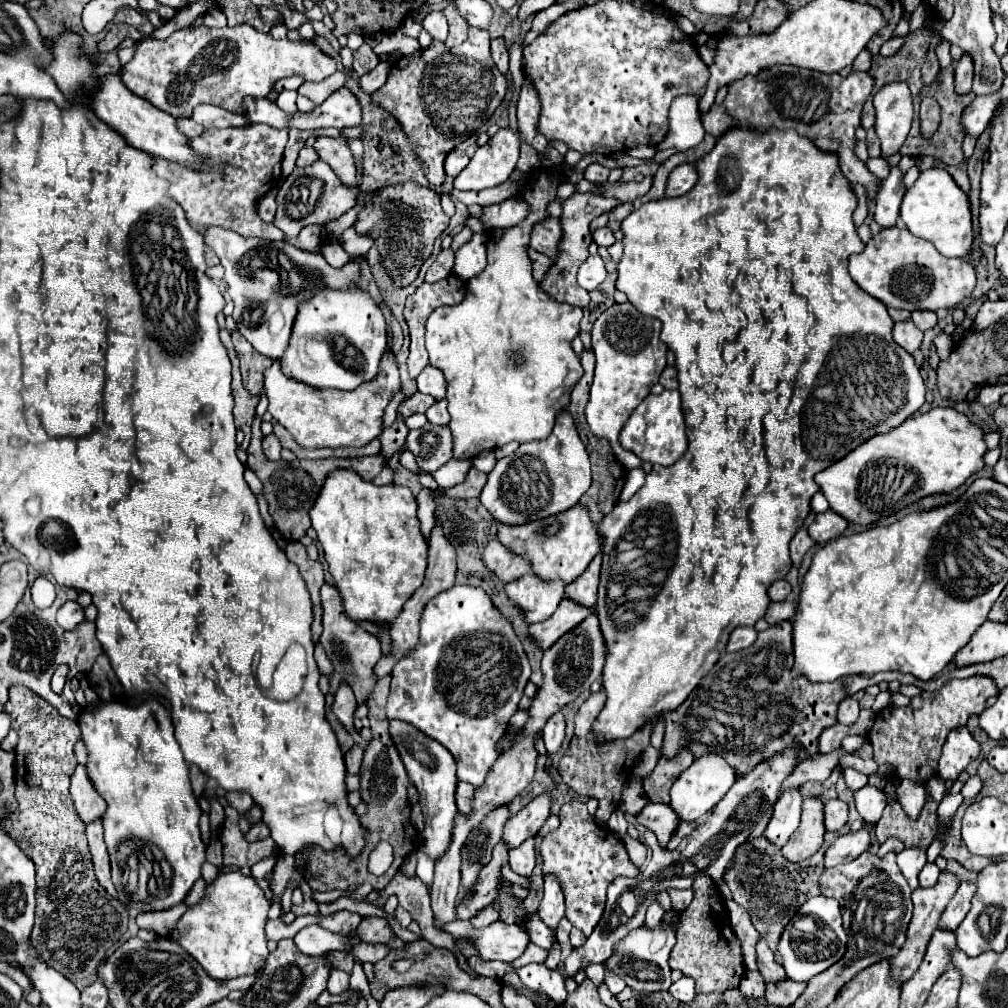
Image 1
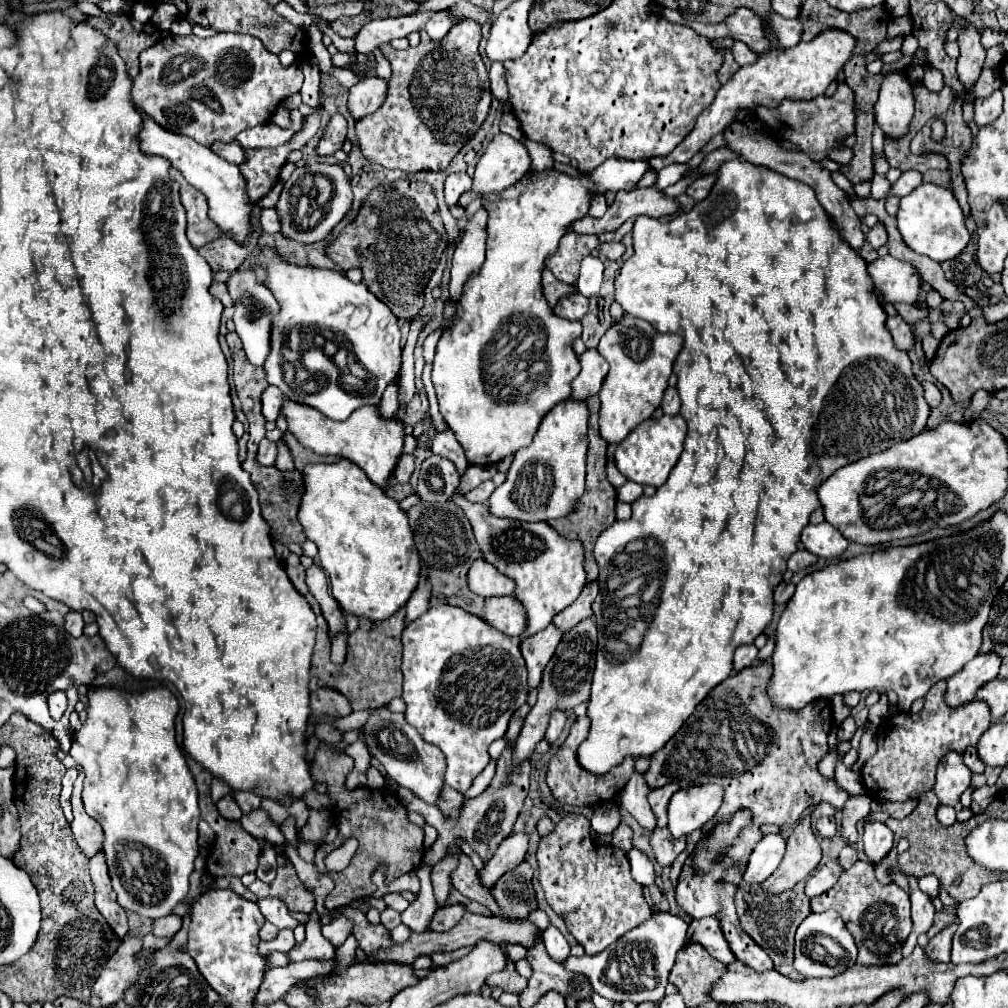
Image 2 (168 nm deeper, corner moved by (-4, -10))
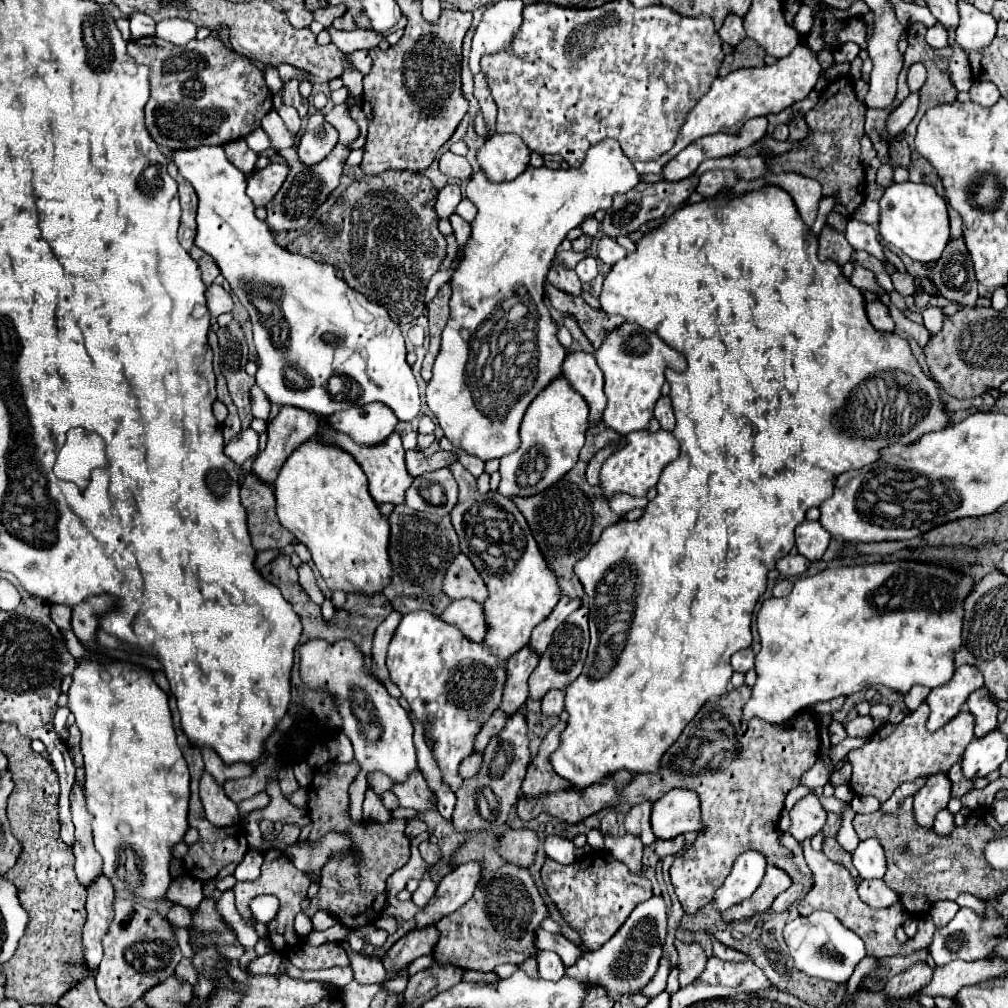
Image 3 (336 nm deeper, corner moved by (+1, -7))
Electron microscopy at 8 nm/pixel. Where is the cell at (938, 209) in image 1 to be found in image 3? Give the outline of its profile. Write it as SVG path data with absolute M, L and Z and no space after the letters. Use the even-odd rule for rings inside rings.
M895 183L885 189L883 197L879 199L881 219L879 219L879 233L881 237L899 247L907 257L913 261L937 261L943 249L949 243L949 217L947 217L947 203L931 185L925 183Z

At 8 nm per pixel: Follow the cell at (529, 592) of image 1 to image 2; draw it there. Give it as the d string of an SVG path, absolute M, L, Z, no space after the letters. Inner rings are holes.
M514 596L486 598L482 616L492 628L506 636L520 636L526 628L524 606Z

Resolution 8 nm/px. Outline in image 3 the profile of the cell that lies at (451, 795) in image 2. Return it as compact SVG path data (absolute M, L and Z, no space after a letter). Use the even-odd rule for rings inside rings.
M419 771L413 773L405 785L395 785L391 791L397 795L401 807L411 807L419 813L437 809L437 795L429 789L425 777Z

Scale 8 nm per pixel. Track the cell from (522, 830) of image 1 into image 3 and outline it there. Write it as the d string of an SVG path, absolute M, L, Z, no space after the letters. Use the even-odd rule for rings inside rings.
M469 861L459 865L451 875L443 877L435 891L435 897L425 905L423 911L417 913L415 917L417 927L433 925L441 917L453 913L463 903L467 903L473 897L473 891L481 879L481 871L483 871L481 863Z

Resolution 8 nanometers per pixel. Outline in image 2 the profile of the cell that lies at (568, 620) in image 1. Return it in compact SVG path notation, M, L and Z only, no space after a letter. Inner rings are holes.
M550 624L550 628L544 628L542 632L522 640L520 652L528 668L528 692L540 684L542 670L548 664L550 656L554 654L560 638L562 638L562 632Z

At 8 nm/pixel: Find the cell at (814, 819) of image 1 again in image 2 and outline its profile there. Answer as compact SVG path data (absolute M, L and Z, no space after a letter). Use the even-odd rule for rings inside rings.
M806 816L792 832L786 844L786 856L768 880L762 882L762 890L770 894L782 894L794 888L800 880L806 880L818 866L822 858L820 844L810 830L810 818Z

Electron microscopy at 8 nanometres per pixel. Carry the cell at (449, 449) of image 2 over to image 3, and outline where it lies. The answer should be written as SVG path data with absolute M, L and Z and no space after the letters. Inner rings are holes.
M453 461L449 469L459 485L459 499L451 509L451 521L457 529L461 551L471 557L481 577L485 577L485 585L489 585L489 599L483 603L485 619L489 621L485 645L507 661L509 655L529 643L533 627L559 603L559 579L535 543L535 537L515 503L501 497L497 491L493 491L491 497L477 493L475 477L459 461Z

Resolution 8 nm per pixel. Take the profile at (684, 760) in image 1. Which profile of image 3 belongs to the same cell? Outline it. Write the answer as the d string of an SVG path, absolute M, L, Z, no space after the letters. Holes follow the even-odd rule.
M645 801L631 807L623 823L629 833L635 833L641 837L643 845L651 845L655 841L655 835L651 829L651 809L653 809L653 801Z

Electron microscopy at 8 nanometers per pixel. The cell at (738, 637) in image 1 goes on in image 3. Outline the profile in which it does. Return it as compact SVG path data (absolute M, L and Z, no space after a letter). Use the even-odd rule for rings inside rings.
M741 649L737 651L733 657L731 657L731 665L733 665L733 671L743 671L747 673L751 667L753 667L753 651L751 649Z

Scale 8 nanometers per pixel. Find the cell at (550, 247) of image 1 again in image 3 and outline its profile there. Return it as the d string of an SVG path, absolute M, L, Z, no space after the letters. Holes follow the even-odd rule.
M563 263L551 265L547 281L551 285L555 285L557 289L565 291L565 293L571 293L571 295L579 295L581 293L581 281L579 281L577 273L573 269L569 269L567 265L563 265Z

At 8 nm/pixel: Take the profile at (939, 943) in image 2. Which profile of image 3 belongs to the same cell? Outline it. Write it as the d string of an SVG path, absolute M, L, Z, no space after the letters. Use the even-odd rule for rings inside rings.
M919 961L911 965L909 969L901 971L899 975L891 977L887 981L887 989L883 991L889 999L907 999L909 995L917 993L925 987L925 983L931 981L933 967L929 967L925 961Z

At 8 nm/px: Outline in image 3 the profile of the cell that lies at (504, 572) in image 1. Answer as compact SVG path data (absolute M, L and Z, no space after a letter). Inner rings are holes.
M463 553L457 555L453 565L447 569L443 589L445 593L449 593L449 597L455 597L455 599L471 597L483 603L489 597L489 589L485 581L481 579L479 571L473 567L469 557Z

